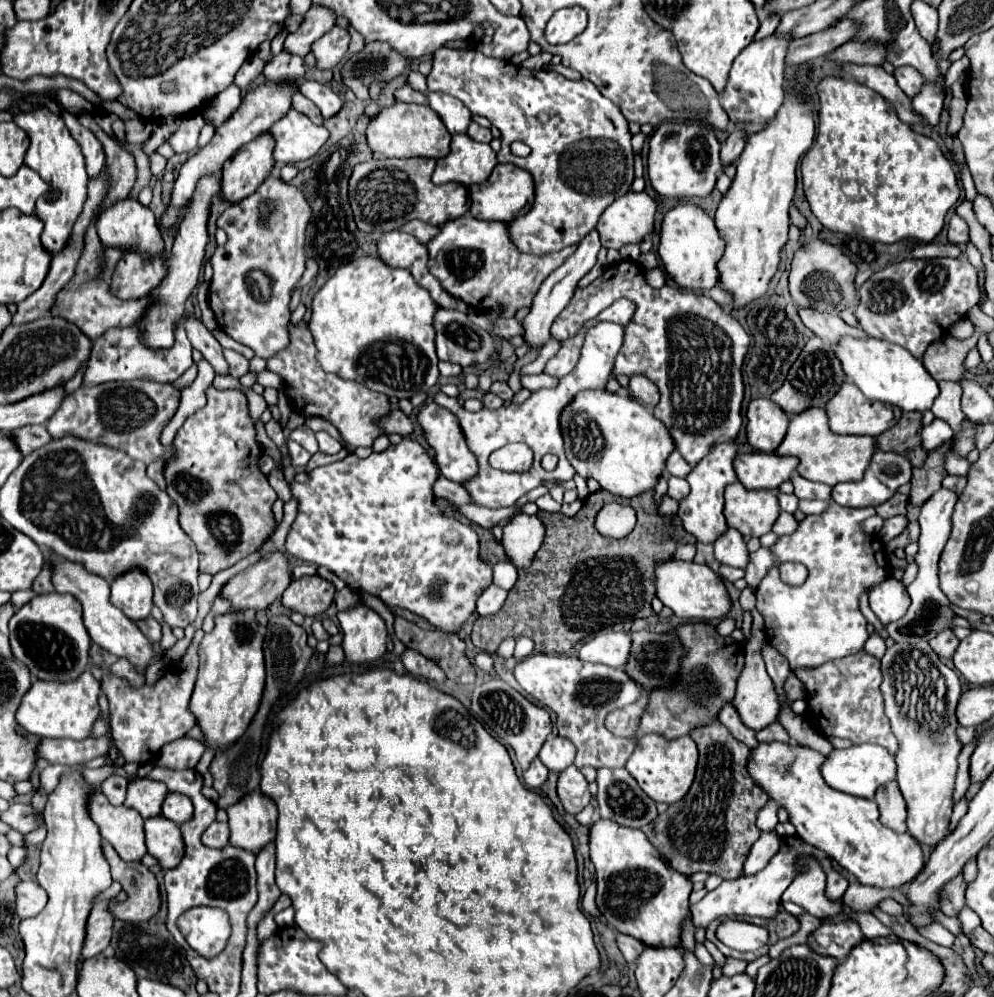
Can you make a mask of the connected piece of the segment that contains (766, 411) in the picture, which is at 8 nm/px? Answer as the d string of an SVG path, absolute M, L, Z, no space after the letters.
M753 399L747 407L747 439L761 453L773 453L787 433L789 417L771 399Z

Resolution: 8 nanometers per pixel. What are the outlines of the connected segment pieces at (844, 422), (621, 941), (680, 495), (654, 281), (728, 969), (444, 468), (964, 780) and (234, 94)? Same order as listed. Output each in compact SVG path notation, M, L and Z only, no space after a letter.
M845 381L841 391L825 405L829 417L829 429L841 435L871 435L877 437L897 423L897 409L885 403L873 403L865 399L861 391Z
M617 935L617 945L619 945L623 957L627 959L627 963L637 961L637 957L641 955L641 951L643 951L643 947L645 947L639 939L633 939L633 937L629 937L629 935Z
M671 477L669 479L669 491L667 491L667 495L671 499L681 501L681 499L685 499L687 493L689 493L689 483L685 479L681 479L681 477Z
M660 267L645 271L644 277L646 282L656 289L659 289L666 284L665 272Z
M729 957L729 959L725 961L725 965L723 965L723 973L731 977L731 975L735 975L735 973L743 973L743 971L745 971L745 967L747 967L747 961Z
M429 403L429 405L425 405L425 407L419 411L417 423L419 423L419 427L425 431L431 449L437 453L437 463L439 463L441 473L443 473L449 481L455 481L455 483L459 483L459 485L469 483L469 479L471 479L473 475L477 475L477 459L475 459L475 455L469 451L469 447L467 447L467 443L465 443L465 439L463 439L463 435L461 435L457 417L455 417L453 413L449 413L447 409L437 407L435 403Z
M975 741L965 745L961 755L959 755L959 771L957 771L957 783L955 783L955 801L959 801L965 795L965 791L969 789L969 785L971 785L971 779L969 779L969 757L971 757L973 749L975 749Z
M231 83L225 91L221 91L221 93L209 103L209 107L205 109L203 117L205 117L205 119L209 117L211 123L213 123L215 127L219 127L219 125L239 107L239 97L241 97L241 93L237 91L237 85Z

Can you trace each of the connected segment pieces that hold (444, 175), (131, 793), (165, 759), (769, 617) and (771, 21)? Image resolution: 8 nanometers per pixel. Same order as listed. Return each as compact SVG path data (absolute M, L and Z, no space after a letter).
M457 133L451 139L451 151L437 161L433 183L443 185L449 181L461 185L483 183L493 167L497 165L497 155L487 143L477 143L465 133Z
M137 779L131 781L127 787L127 799L125 805L131 809L137 809L143 819L161 815L161 803L167 793L165 783L151 781L151 779Z
M181 737L173 743L167 743L157 753L155 763L169 769L187 769L187 767L195 767L203 753L205 753L205 745L199 739Z
M831 503L823 515L807 515L799 521L799 529L783 535L773 547L779 561L805 563L809 571L803 585L791 587L773 569L757 587L757 609L765 617L767 643L789 661L791 671L821 667L821 663L843 659L863 649L869 633L867 619L859 611L859 593L879 585L889 575L881 539L865 535L859 527L863 519L874 515L871 506L853 509Z
M763 15L761 27L759 27L755 39L763 39L763 37L771 35L771 33L777 29L777 23L779 23L779 21L781 21L781 15Z

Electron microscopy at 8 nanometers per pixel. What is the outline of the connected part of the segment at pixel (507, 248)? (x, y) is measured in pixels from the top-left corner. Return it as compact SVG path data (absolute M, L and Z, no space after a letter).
M465 213L461 219L453 219L451 223L445 223L439 231L439 235L435 239L429 241L427 245L429 249L429 271L431 275L441 283L441 287L445 289L445 293L449 293L455 299L465 301L471 309L475 311L491 311L495 307L501 307L501 315L505 319L515 317L515 313L523 307L531 307L533 305L533 295L537 295L541 283L547 279L549 273L553 273L561 263L565 263L565 259L569 255L573 255L573 251L577 249L577 245L573 247L565 247L565 251L557 251L553 255L529 255L529 253L519 253L515 243L511 241L507 223L503 221L481 221L471 217L469 213Z

